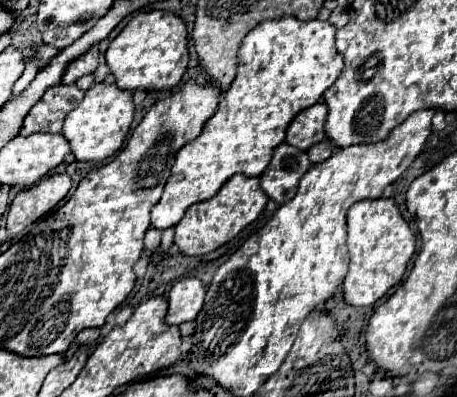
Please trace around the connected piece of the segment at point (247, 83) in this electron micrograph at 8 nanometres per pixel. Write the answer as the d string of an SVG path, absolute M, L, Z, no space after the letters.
M283 17L279 21L259 23L243 39L237 57L237 77L225 93L225 99L219 101L219 109L205 123L203 133L179 151L175 165L171 167L163 197L151 211L151 223L155 229L163 231L175 227L193 203L211 199L225 185L225 181L231 179L231 175L243 173L247 177L259 177L267 169L275 147L285 141L285 131L293 117L303 109L313 107L343 71L343 57L335 47L335 31L337 29L329 21L321 23L319 19L301 21L295 17Z

